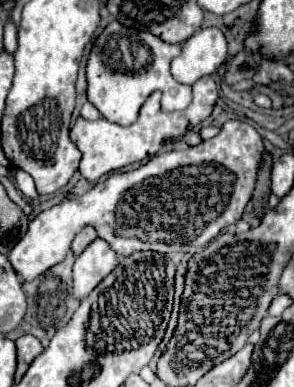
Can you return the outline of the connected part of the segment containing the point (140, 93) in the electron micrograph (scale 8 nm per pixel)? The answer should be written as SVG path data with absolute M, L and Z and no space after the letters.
M110 22L96 38L86 64L88 100L100 110L100 114L114 122L128 126L138 118L138 110L144 100L160 90L166 102L166 110L184 110L192 102L192 86L180 84L170 74L170 62L180 54L180 44L168 44L150 32L130 32L120 22Z

